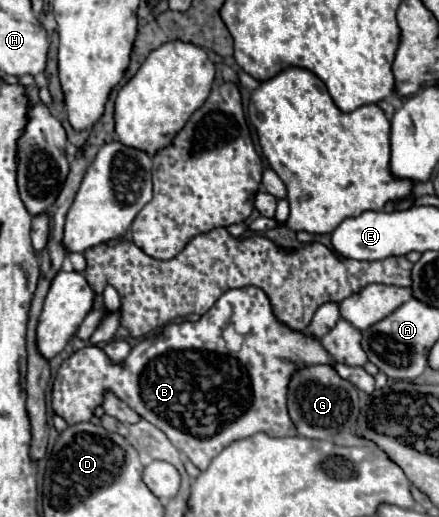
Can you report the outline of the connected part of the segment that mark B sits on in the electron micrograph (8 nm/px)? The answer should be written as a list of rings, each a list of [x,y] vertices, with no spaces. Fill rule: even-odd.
[[[241,287],[225,291],[199,321],[169,323],[161,333],[141,339],[123,363],[111,361],[97,345],[75,351],[61,363],[55,375],[51,407],[67,425],[75,425],[91,421],[95,409],[103,405],[105,395],[113,393],[161,429],[197,469],[205,471],[211,459],[237,439],[259,431],[269,437],[297,435],[287,413],[287,389],[293,373],[303,365],[331,365],[341,379],[353,383],[357,389],[365,393],[373,393],[375,389],[373,377],[363,367],[331,361],[319,339],[283,325],[275,317],[263,289]],[[229,323],[235,325],[237,333],[245,335],[241,351],[233,351],[233,357],[223,339],[223,329]]]

